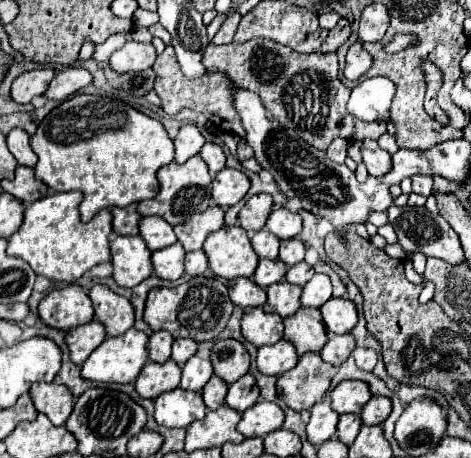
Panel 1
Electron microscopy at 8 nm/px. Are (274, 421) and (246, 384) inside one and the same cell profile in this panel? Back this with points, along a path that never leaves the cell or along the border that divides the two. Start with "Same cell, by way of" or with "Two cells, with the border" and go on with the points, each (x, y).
Two cells, with the border (242, 413), (244, 412), (244, 410), (247, 410), (248, 408), (254, 406), (254, 404), (257, 404), (260, 398)

